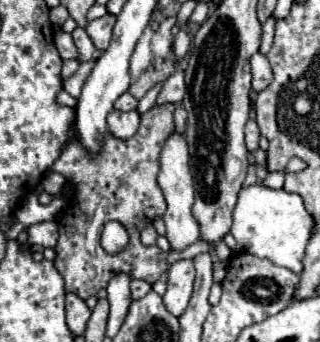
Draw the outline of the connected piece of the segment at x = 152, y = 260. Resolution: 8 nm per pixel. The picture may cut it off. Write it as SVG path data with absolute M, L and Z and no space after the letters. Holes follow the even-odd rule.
M160 104L142 114L138 132L130 140L118 140L106 134L98 154L90 154L80 140L74 140L64 148L52 170L62 174L74 190L74 200L60 218L60 240L56 246L54 266L64 278L66 292L80 296L82 300L96 296L100 288L108 286L108 280L118 272L130 272L132 278L154 284L158 276L168 270L166 252L158 246L144 246L140 242L140 230L166 210L166 200L158 186L160 152L168 136L174 134L174 104ZM106 222L120 222L130 236L128 246L118 254L108 254L100 246L100 234Z

